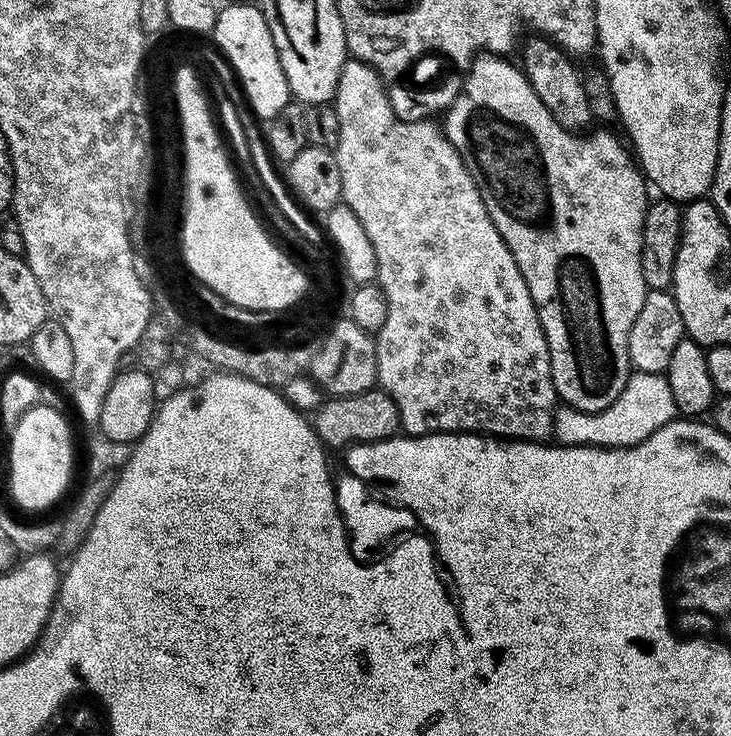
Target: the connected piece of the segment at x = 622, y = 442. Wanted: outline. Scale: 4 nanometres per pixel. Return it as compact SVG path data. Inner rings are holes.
M633 371L628 377L626 386L618 398L606 410L601 412L580 412L576 408L567 406L557 407L554 414L554 426L552 436L555 443L565 444L566 446L578 446L579 444L589 444L591 448L632 448L638 442L650 438L654 430L662 430L670 421L677 419L676 403L674 393L670 391L670 382L667 375L658 372L637 372Z

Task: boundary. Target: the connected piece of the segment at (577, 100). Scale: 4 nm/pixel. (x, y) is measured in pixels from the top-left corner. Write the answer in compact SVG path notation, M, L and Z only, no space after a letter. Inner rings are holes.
M539 34L531 38L533 40L528 40L524 44L524 64L522 63L524 77L528 79L530 86L538 94L539 100L564 129L575 132L587 129L590 126L588 124L592 124L594 119L589 99L586 98L583 88L584 76L572 65L573 57L563 48L559 48L551 39Z

